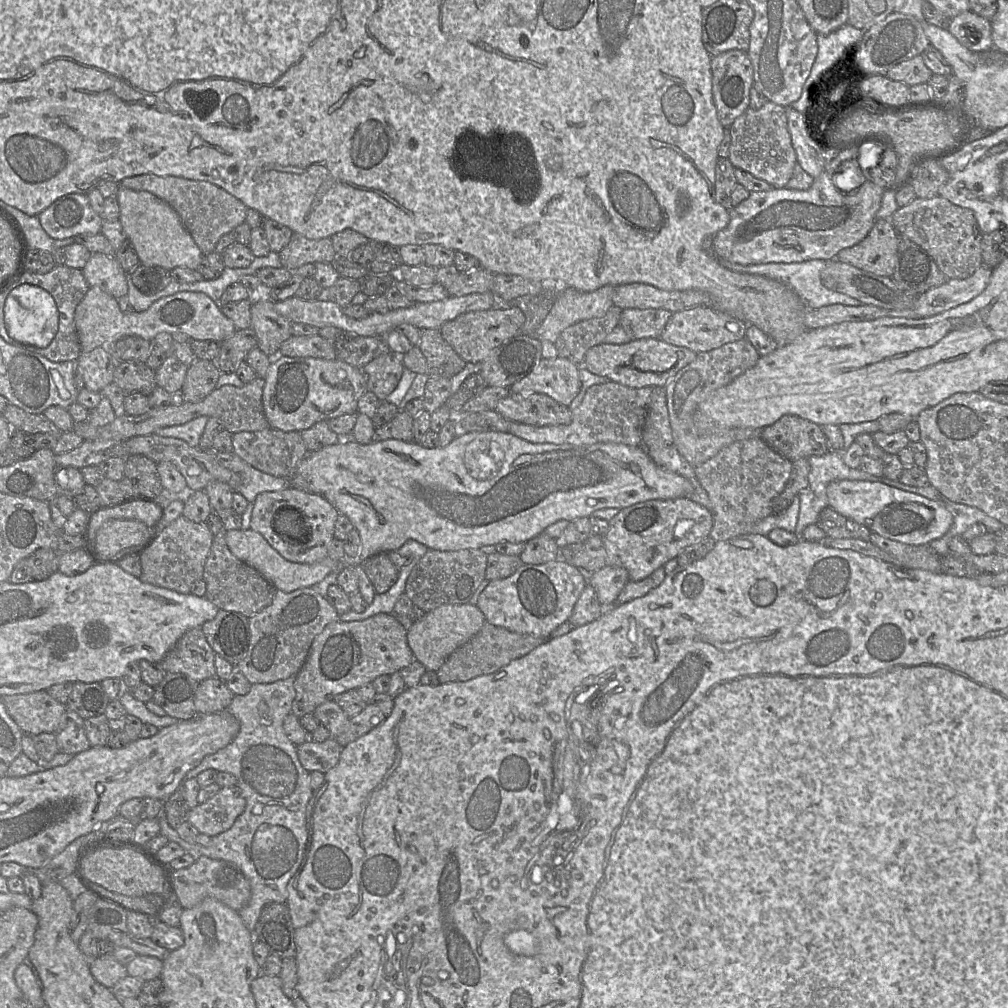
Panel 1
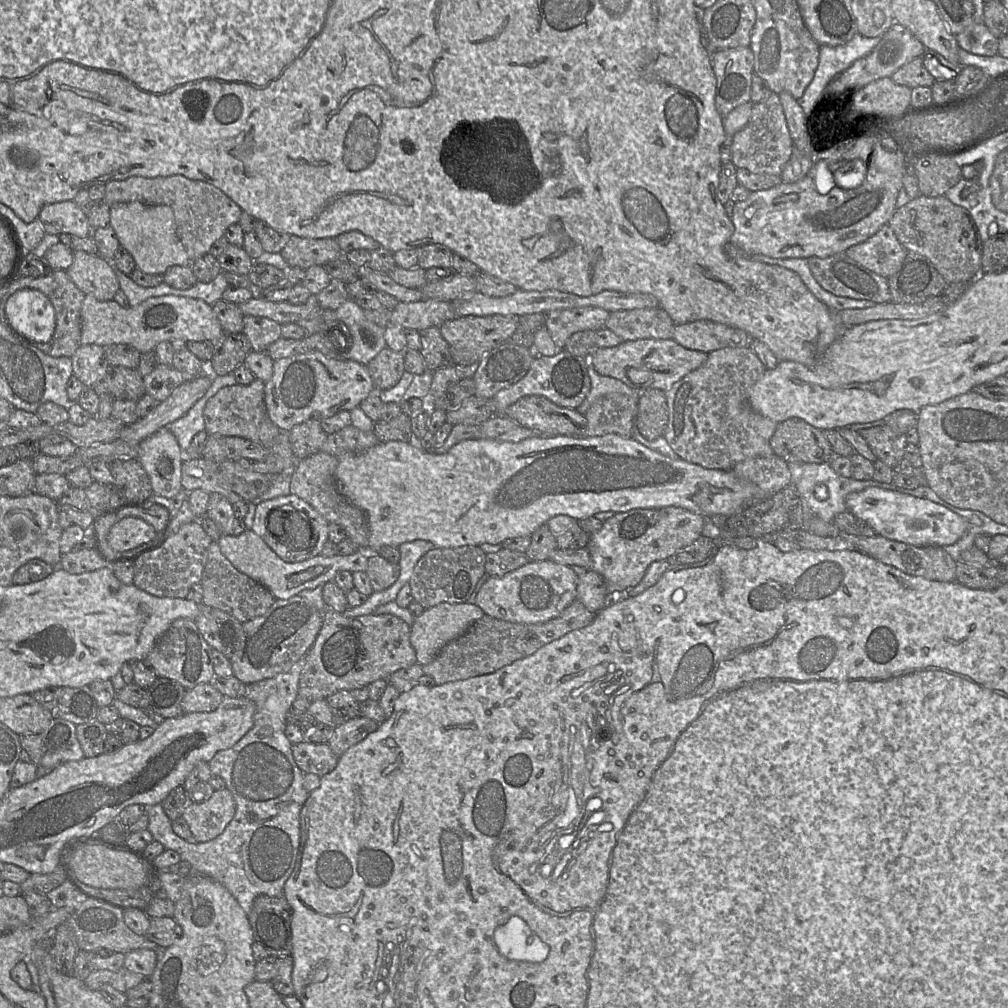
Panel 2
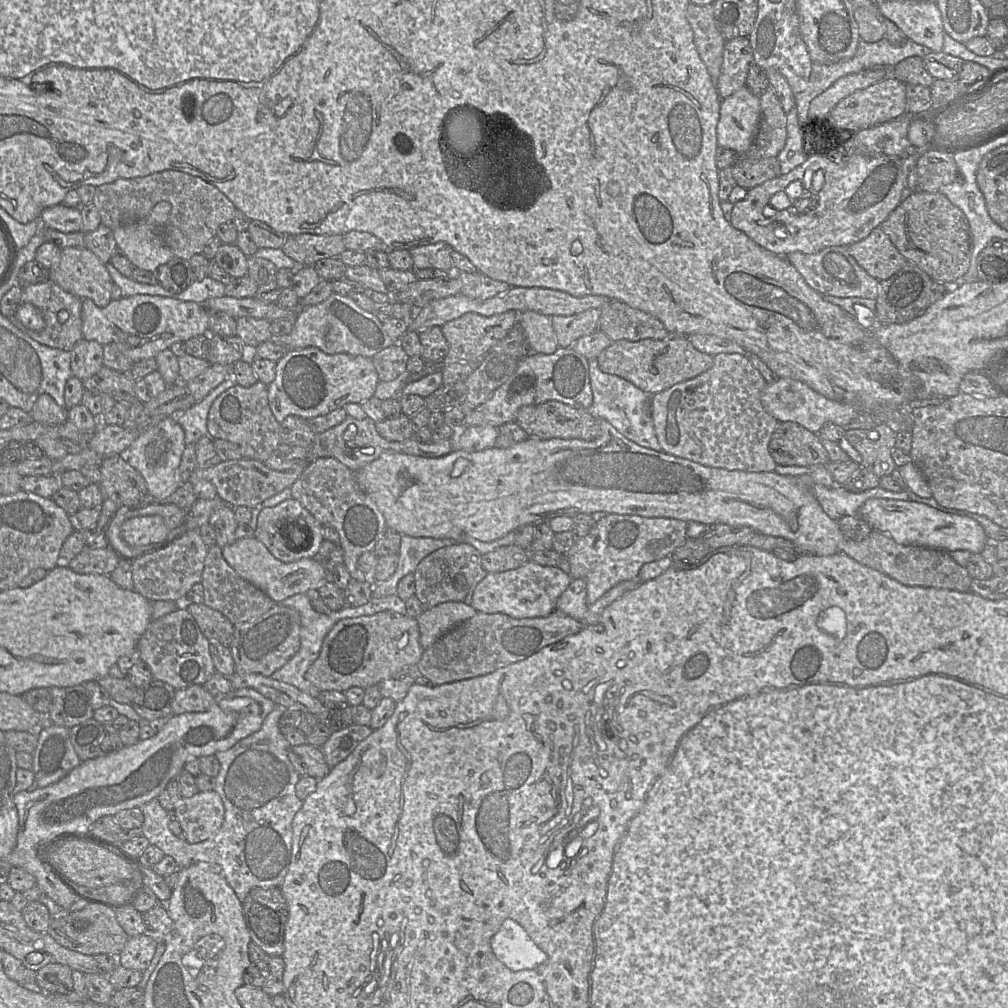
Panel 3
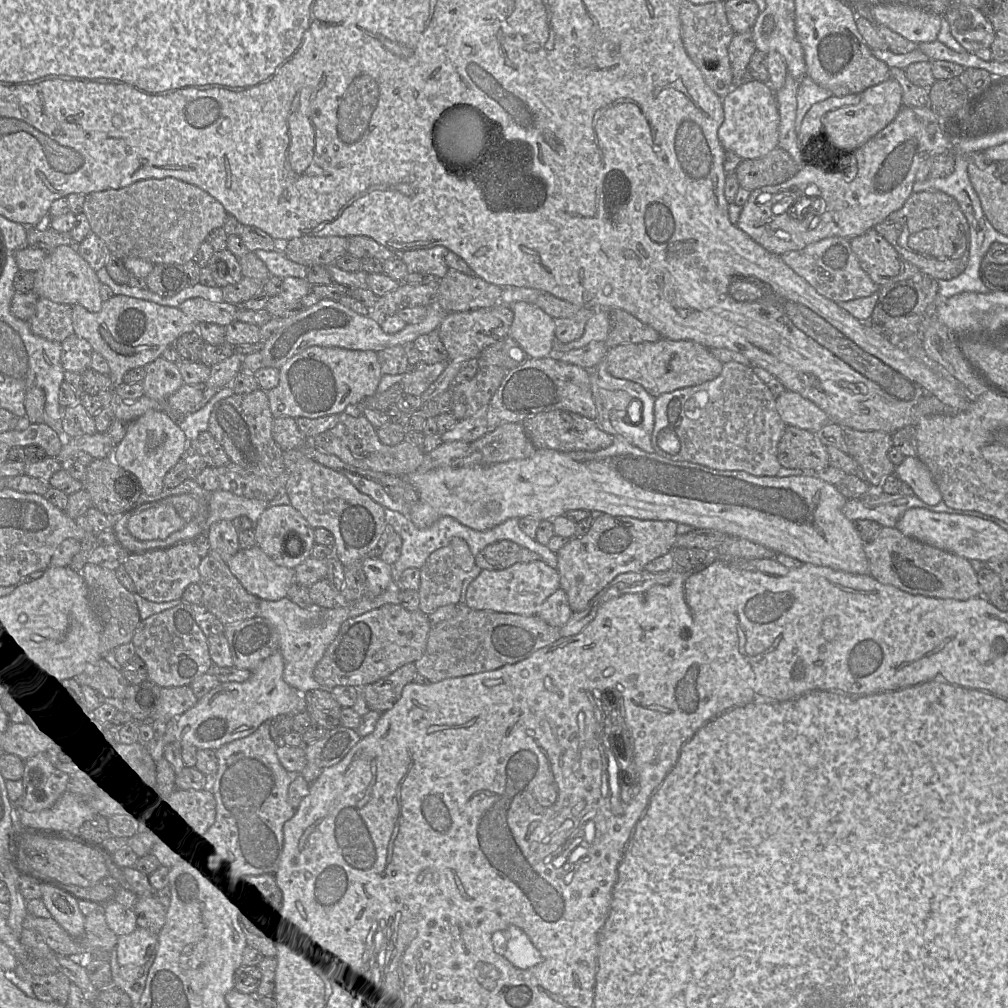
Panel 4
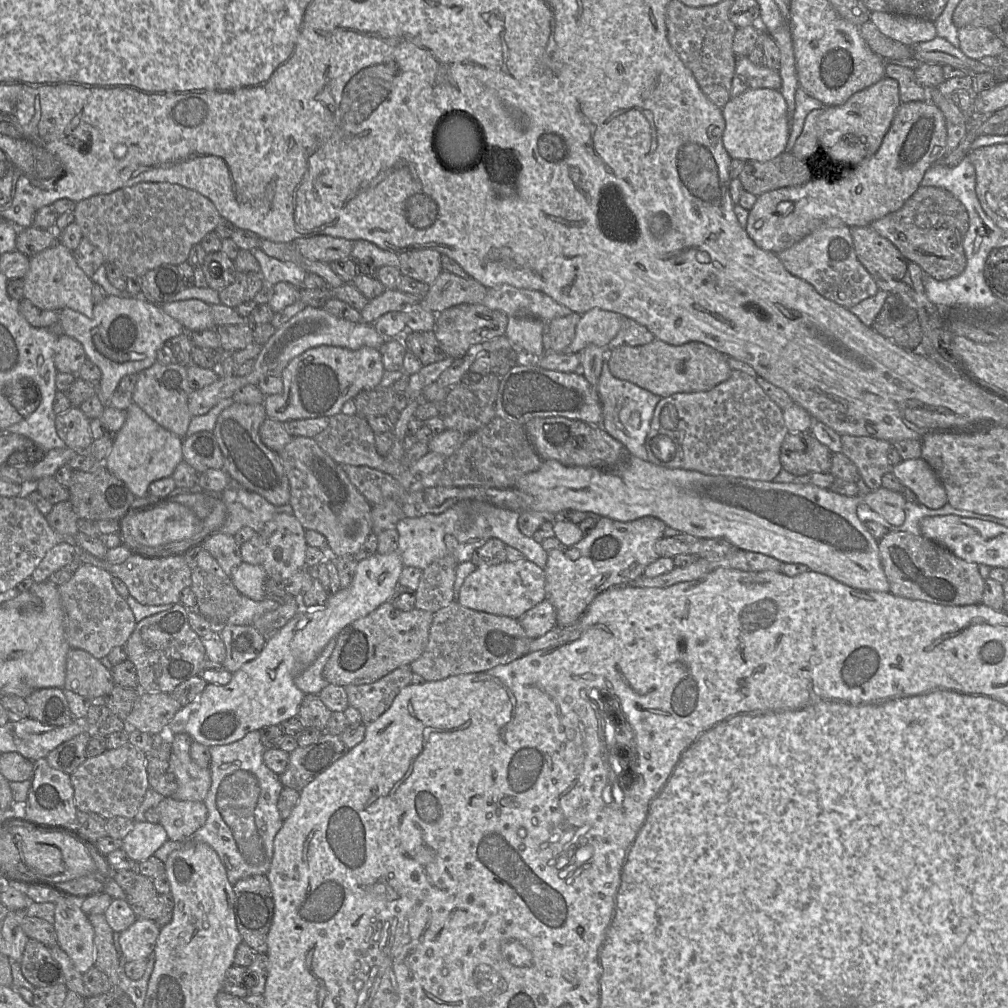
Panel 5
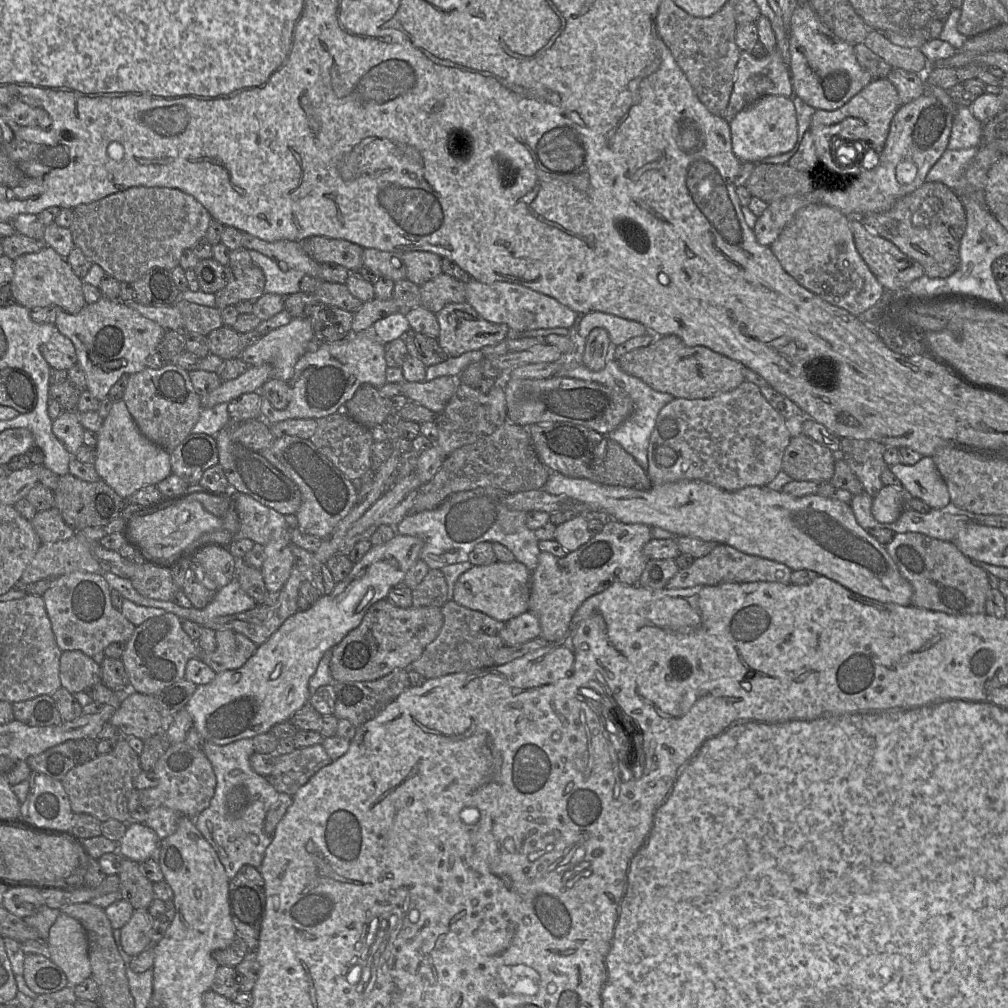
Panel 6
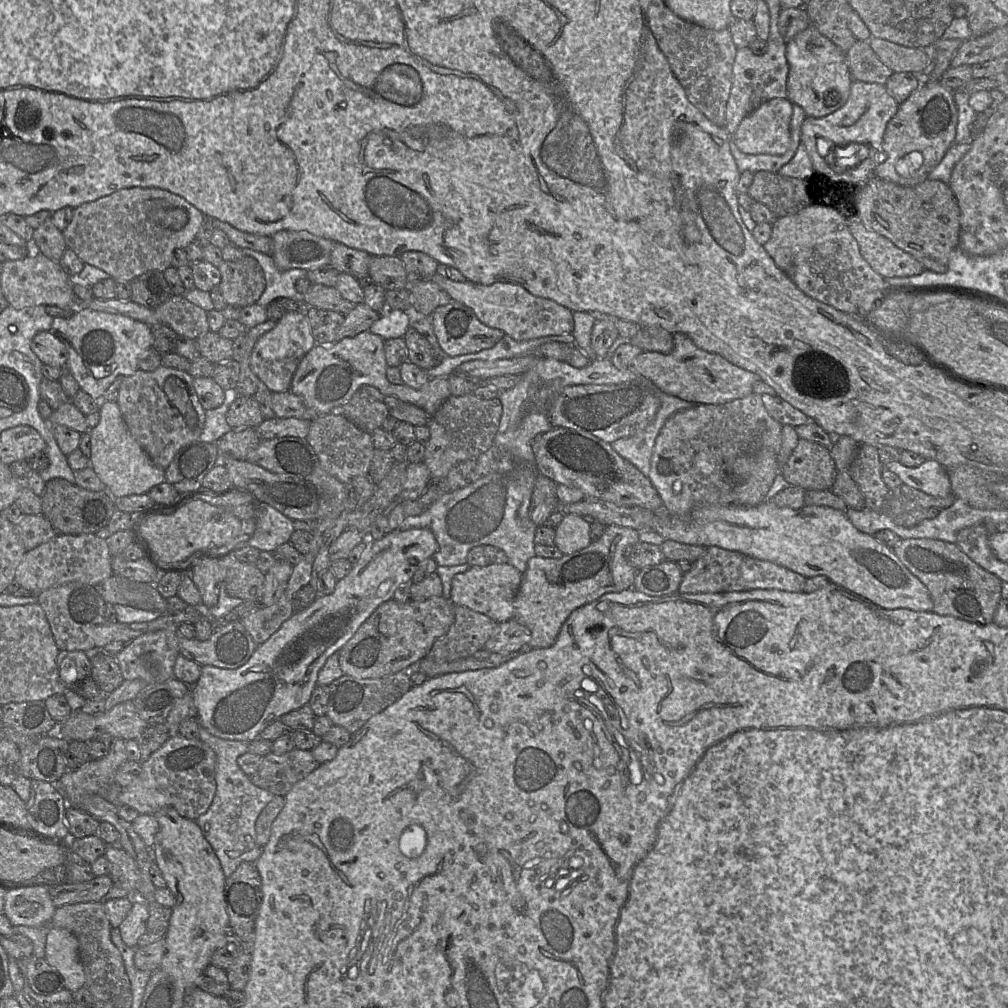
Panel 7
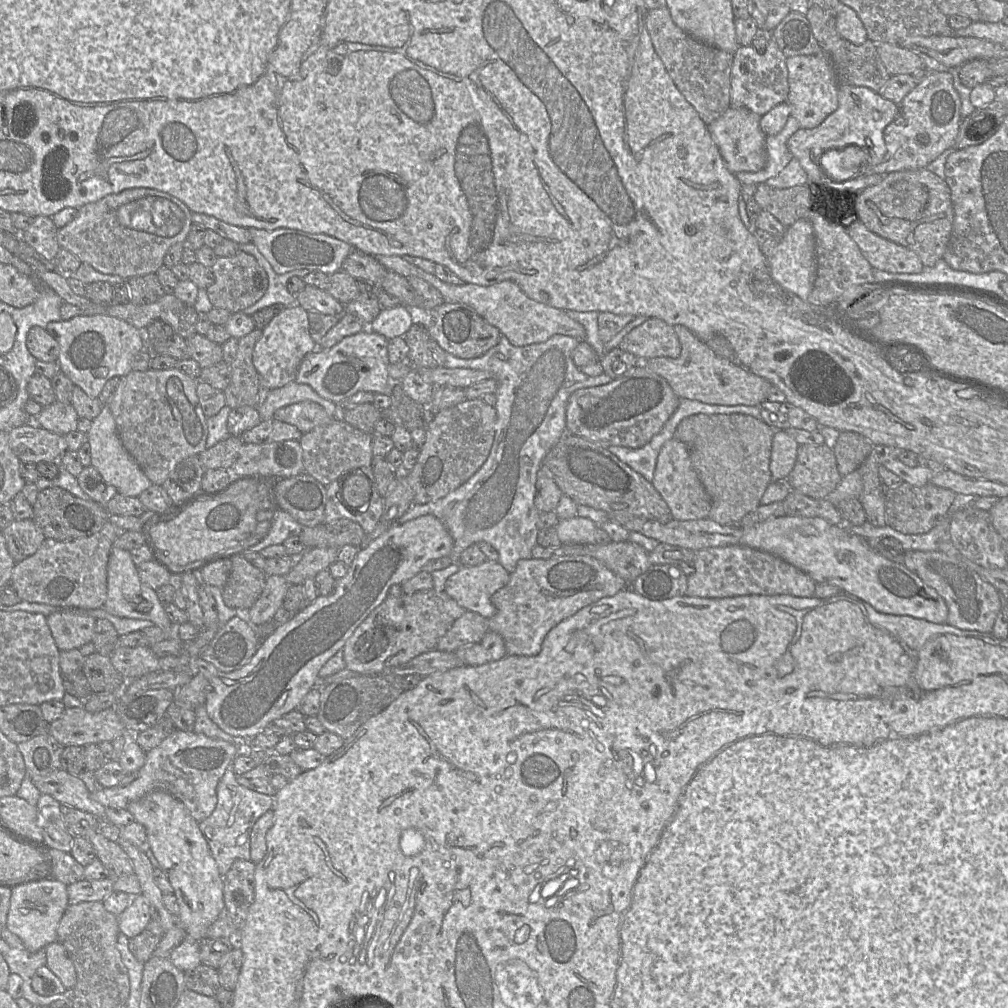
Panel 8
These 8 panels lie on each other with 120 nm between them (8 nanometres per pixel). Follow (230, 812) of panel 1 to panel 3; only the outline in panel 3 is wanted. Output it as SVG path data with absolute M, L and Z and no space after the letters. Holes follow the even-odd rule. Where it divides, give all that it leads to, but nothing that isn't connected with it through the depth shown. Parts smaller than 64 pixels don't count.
M199 791L189 798L182 797L173 813L188 843L199 843L213 836L222 826L225 808L215 791Z

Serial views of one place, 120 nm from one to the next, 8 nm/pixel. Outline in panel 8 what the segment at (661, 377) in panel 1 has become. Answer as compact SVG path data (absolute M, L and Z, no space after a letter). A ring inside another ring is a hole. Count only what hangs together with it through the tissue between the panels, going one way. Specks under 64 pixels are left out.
M675 325L674 331L681 344L678 358L655 357L642 361L649 371L663 377L679 399L698 400L707 404L759 406L767 400L772 384L750 372L740 364L720 357L683 325Z

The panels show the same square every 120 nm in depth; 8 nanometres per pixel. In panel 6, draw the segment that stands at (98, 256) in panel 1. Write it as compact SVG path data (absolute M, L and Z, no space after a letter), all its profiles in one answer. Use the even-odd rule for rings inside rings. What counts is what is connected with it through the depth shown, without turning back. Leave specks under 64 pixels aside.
M45 246L39 252L24 254L13 262L14 274L10 286L16 304L29 310L56 305L70 314L78 314L85 307L82 279L51 247Z

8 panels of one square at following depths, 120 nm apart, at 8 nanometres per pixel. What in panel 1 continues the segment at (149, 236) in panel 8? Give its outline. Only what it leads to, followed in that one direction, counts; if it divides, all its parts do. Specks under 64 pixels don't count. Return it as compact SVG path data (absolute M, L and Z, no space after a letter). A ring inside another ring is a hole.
M142 174L123 179L119 185L134 191L148 191L168 203L177 212L203 255L213 252L222 236L246 223L248 207L226 190L207 181Z

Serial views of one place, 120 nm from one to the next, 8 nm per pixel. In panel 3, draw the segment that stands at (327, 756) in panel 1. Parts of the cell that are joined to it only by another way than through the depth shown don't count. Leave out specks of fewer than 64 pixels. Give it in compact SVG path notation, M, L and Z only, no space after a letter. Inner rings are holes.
M310 744L290 745L288 757L300 776L321 780L330 772L321 749Z

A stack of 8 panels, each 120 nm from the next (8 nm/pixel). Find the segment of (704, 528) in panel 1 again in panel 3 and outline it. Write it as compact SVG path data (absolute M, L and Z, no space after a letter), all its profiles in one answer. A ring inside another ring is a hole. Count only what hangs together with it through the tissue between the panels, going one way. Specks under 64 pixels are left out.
M607 514L598 520L589 533L575 541L565 553L572 579L584 579L587 603L593 604L618 583L637 579L646 563L671 556L687 540L687 522L667 517Z

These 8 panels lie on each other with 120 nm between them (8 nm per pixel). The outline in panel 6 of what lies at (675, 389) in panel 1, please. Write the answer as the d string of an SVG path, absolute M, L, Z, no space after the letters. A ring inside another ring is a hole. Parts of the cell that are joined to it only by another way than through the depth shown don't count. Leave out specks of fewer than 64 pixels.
M743 381L735 389L706 399L675 398L659 412L648 450L647 475L652 485L681 480L700 480L726 491L747 486L766 486L780 470L791 435L785 418L777 412L752 382Z

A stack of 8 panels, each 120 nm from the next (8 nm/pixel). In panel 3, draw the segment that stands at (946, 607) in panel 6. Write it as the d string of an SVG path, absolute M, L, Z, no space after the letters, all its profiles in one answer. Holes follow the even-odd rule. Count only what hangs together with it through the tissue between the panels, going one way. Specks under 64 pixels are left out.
M873 530L863 540L845 538L842 552L857 562L906 586L947 589L962 593L971 591L973 578L965 567L959 565L950 556L948 551L922 546L902 545L888 535L878 530Z

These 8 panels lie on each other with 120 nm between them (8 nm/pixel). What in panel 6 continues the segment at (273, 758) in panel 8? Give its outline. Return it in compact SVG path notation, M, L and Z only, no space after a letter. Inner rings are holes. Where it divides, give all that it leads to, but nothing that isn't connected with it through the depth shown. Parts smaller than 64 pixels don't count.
M322 744L295 748L290 753L276 756L274 767L266 779L277 792L293 797L312 776L331 762L333 760Z

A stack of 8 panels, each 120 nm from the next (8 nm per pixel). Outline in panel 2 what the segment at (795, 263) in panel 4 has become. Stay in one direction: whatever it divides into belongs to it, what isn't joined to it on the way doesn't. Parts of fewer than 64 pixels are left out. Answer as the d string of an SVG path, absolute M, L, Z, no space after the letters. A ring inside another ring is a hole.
M840 252L827 258L807 258L810 271L817 283L826 291L839 296L856 300L870 300L876 304L891 302L889 278L880 276Z

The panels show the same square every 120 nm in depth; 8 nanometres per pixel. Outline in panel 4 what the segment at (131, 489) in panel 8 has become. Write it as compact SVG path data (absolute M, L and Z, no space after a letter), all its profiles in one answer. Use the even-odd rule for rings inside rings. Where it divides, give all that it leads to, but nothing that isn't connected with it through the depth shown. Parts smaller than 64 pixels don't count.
M148 410L129 423L124 438L115 445L112 458L137 478L145 494L154 496L162 492L164 476L183 457L188 445L185 433L172 414Z

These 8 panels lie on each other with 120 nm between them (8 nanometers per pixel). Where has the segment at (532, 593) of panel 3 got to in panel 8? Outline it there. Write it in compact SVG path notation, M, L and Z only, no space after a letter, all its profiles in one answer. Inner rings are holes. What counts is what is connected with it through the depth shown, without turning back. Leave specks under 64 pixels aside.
M486 560L477 566L461 566L448 577L444 591L465 610L490 619L496 614L491 598L509 579L510 573L498 561Z

